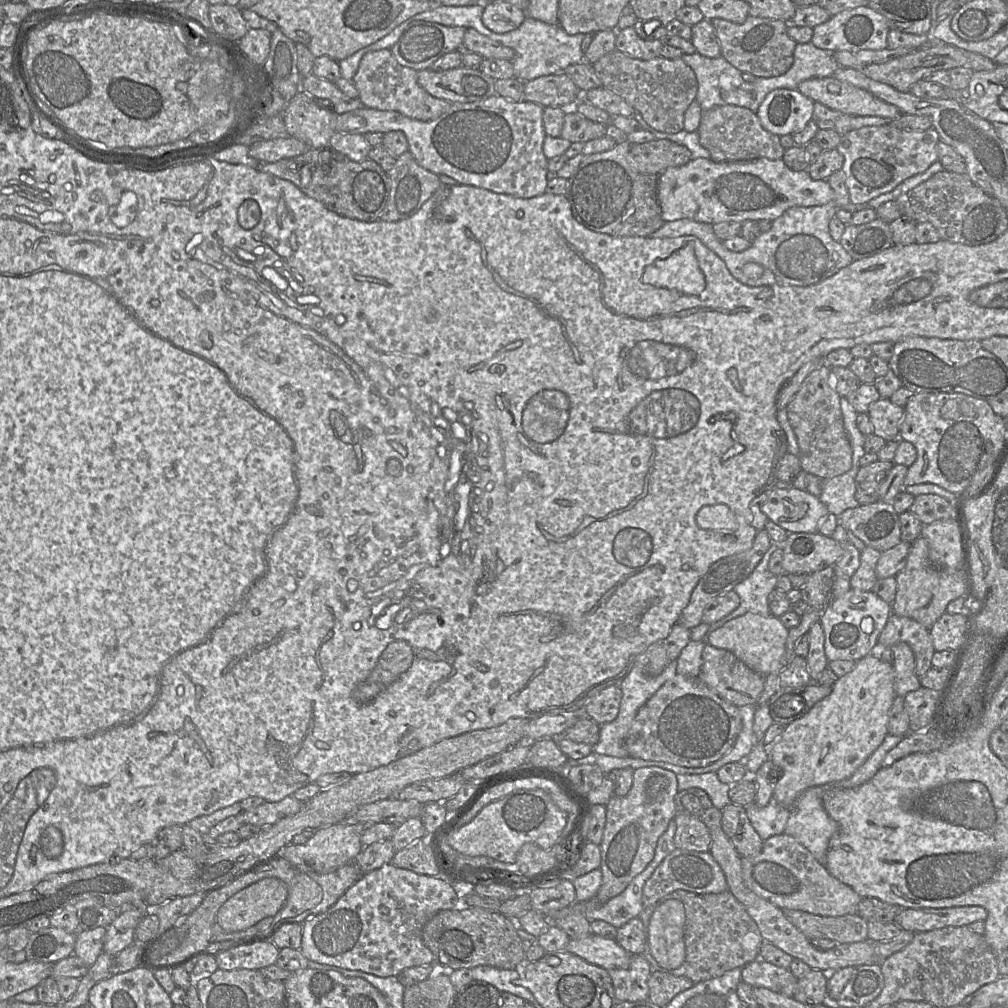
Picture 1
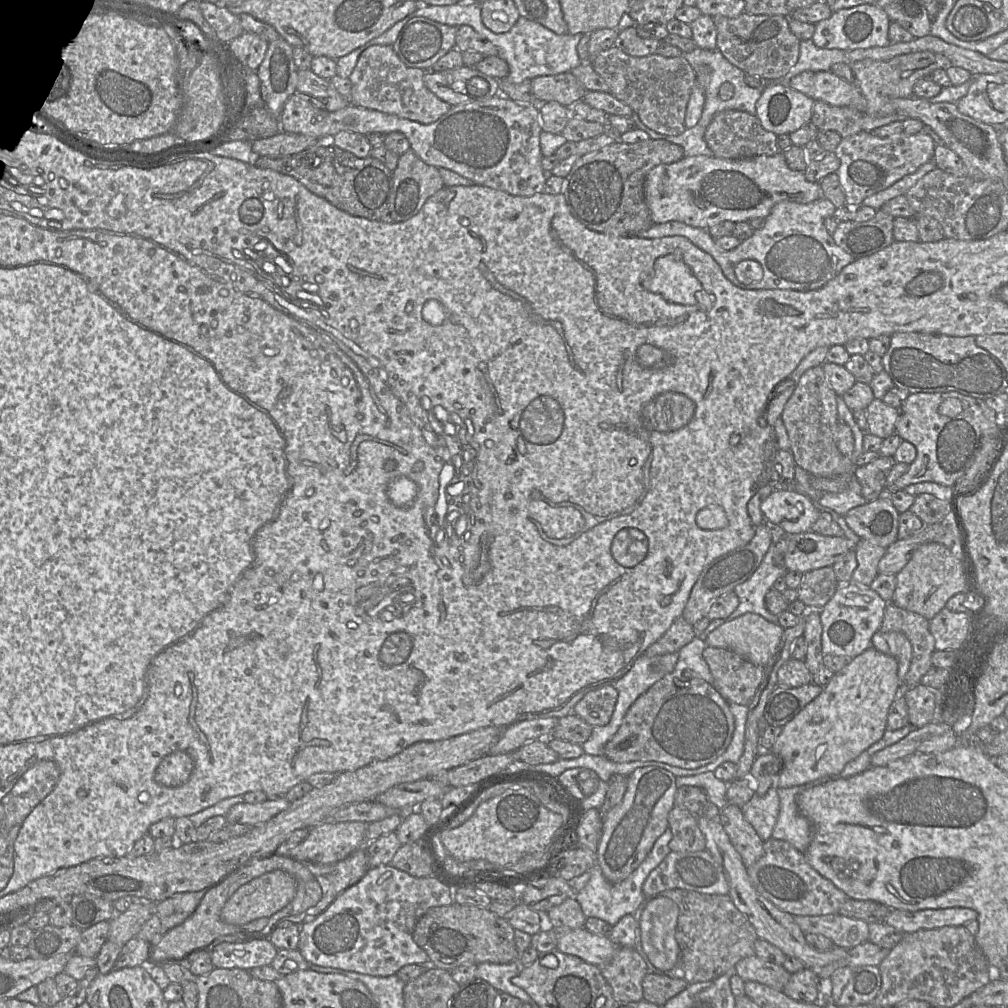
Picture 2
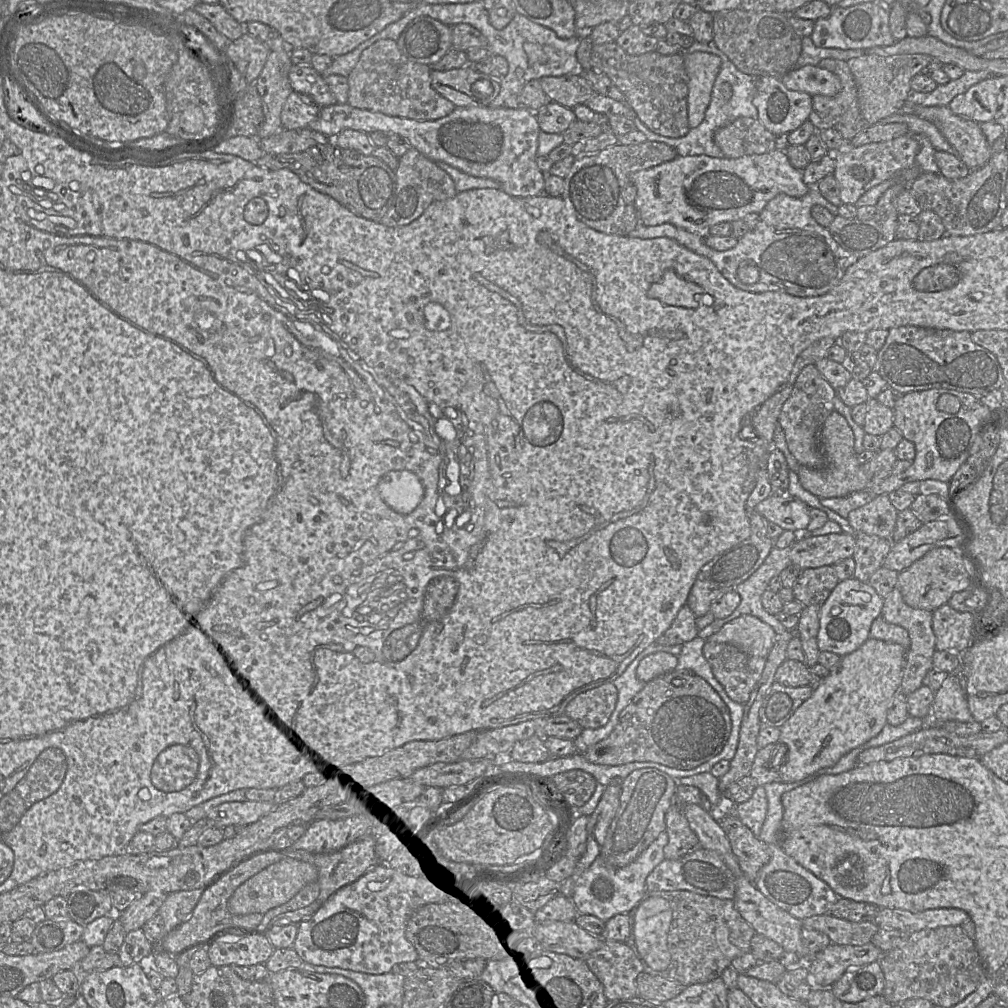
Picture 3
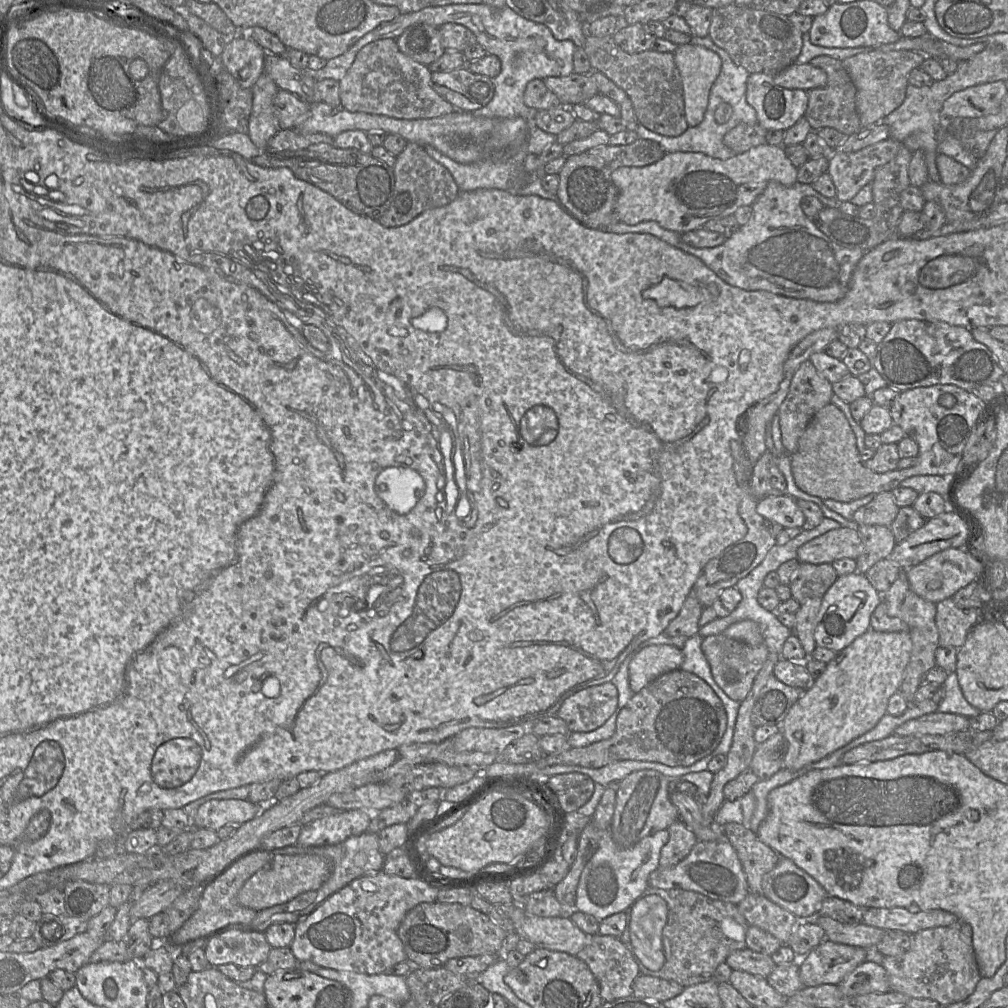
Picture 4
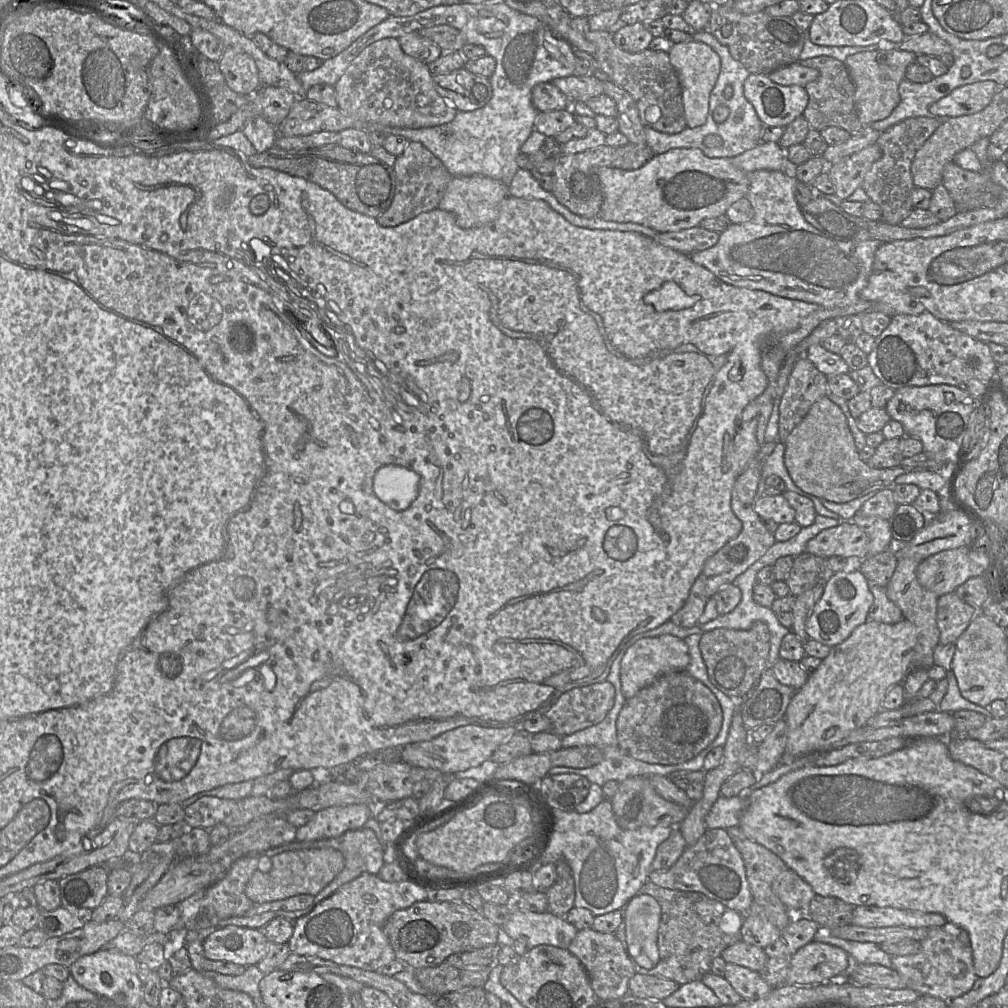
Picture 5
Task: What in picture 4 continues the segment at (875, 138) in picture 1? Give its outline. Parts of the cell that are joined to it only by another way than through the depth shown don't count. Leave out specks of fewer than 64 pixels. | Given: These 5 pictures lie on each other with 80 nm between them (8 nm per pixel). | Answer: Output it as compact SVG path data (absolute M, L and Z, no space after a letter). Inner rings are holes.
M888 138L856 152L830 152L827 173L841 202L852 198L874 178L878 167L891 161L898 153L901 142Z

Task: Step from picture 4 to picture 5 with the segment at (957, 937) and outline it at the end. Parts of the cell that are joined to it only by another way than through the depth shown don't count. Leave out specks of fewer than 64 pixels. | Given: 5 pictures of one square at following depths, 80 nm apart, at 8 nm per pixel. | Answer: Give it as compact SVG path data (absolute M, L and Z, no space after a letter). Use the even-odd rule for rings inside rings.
M947 923L940 928L930 928L928 936L921 941L921 951L917 954L906 956L891 956L892 969L896 970L906 983L906 988L910 988L920 995L928 995L950 1001L971 990L978 976L973 965L971 946L964 945L951 929L951 924Z

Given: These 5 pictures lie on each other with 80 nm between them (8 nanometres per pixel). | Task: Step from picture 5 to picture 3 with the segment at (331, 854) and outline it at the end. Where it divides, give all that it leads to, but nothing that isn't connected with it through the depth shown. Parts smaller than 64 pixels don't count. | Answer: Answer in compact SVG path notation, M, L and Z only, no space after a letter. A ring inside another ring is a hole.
M284 858L242 883L229 898L228 911L234 915L253 913L265 914L272 908L291 900L303 887L318 882L318 870L315 865L292 858Z

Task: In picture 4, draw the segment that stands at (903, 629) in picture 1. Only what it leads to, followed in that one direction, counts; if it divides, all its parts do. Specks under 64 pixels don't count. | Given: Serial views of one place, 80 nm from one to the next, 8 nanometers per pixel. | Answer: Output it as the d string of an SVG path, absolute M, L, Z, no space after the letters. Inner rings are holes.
M901 570L898 578L882 595L889 616L896 617L907 623L912 640L912 651L906 666L900 691L908 703L912 703L919 686L924 682L926 673L936 666L935 652L939 647L939 632L936 626L936 604L928 601L912 591L906 571Z

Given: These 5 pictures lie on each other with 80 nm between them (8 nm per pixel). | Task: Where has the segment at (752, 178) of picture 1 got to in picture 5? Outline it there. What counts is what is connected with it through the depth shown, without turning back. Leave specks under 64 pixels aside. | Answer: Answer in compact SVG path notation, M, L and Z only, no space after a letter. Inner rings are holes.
M761 142L755 148L730 158L710 158L698 148L673 148L654 155L646 164L635 170L602 167L597 175L603 193L603 203L597 217L614 222L636 223L659 233L677 232L699 226L706 218L724 215L737 200L746 198L749 189L749 174L757 170L780 171L795 177L794 165L786 156L786 149L776 142Z

